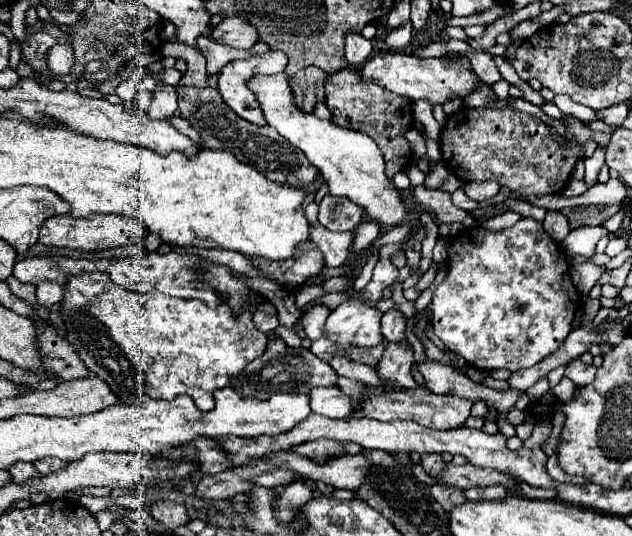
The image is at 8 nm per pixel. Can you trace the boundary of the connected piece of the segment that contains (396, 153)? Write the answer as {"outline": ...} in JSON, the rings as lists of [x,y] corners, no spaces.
{"outline":[[[355,67],[341,69],[327,77],[325,81],[325,103],[333,113],[333,123],[341,127],[357,129],[367,133],[381,149],[387,163],[387,177],[391,179],[395,173],[407,169],[413,161],[413,153],[405,133],[413,127],[413,101],[409,97],[399,97],[371,81],[361,81]]]}

